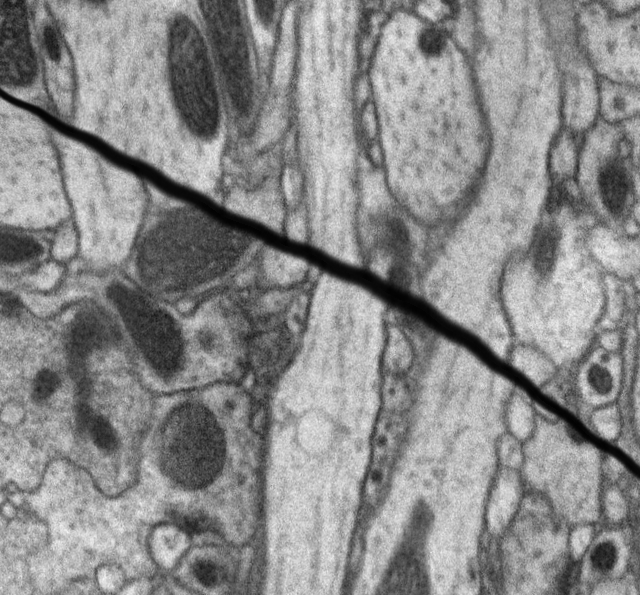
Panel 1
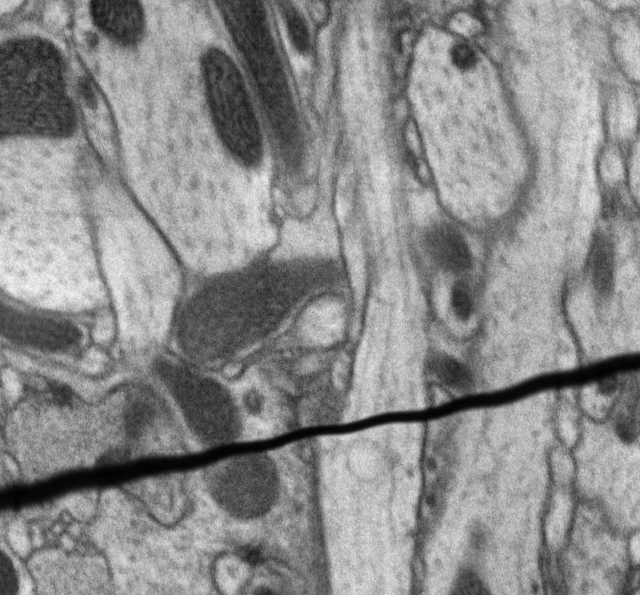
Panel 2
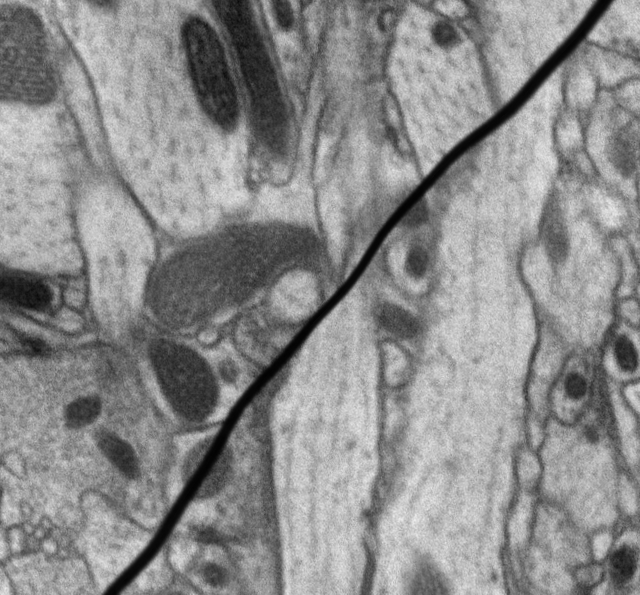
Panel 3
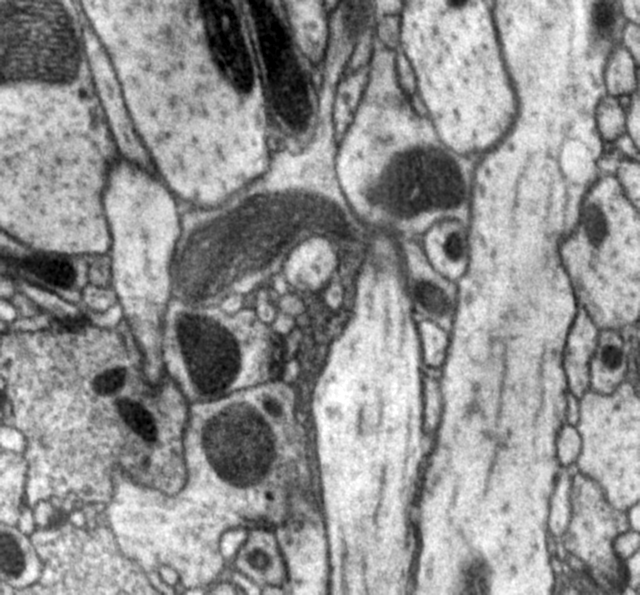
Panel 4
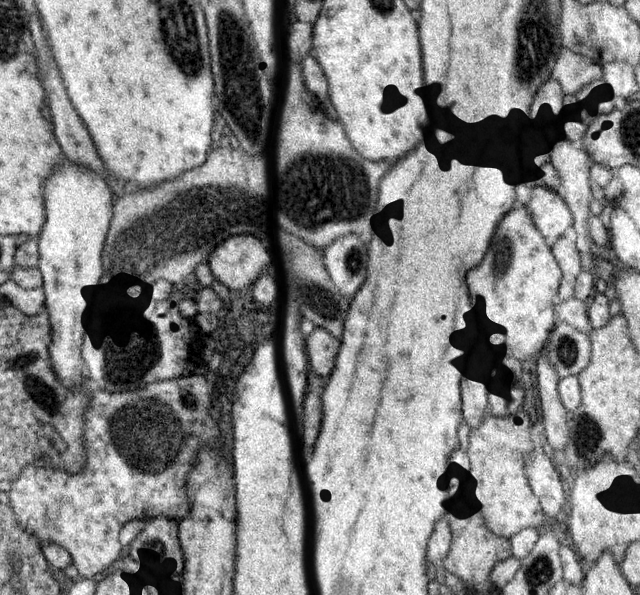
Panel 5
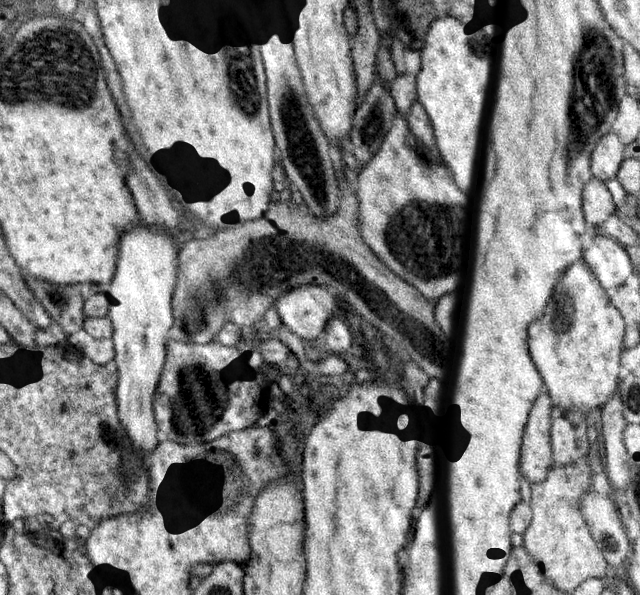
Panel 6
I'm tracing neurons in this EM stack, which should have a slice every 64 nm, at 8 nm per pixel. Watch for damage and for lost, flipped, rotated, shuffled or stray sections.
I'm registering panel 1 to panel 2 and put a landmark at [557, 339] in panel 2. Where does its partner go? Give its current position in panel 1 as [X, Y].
[490, 325]

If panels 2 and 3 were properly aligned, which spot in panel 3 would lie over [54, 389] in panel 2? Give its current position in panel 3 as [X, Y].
[23, 340]

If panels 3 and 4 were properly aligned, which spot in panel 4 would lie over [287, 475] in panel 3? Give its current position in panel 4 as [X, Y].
[335, 459]

